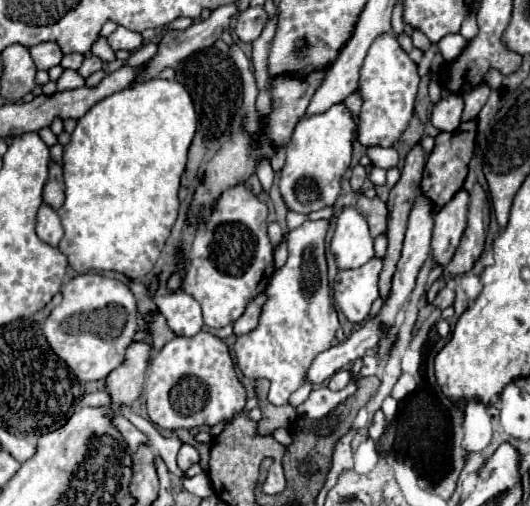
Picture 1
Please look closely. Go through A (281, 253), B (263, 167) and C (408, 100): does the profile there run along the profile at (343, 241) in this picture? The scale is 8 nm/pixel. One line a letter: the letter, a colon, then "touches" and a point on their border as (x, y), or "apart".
A: apart
B: apart
C: apart

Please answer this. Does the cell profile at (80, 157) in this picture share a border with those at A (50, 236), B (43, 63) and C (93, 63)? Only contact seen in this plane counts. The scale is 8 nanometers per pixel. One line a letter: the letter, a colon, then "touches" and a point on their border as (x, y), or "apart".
A: touches (61, 226)
B: apart
C: apart

